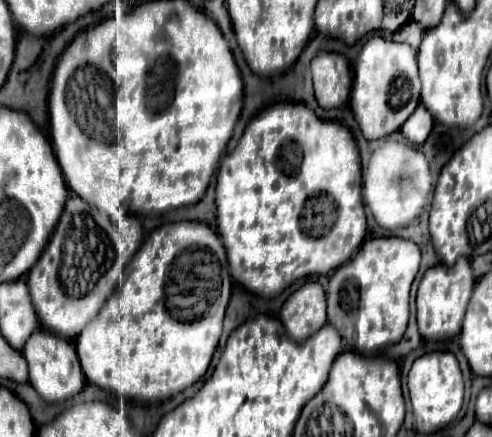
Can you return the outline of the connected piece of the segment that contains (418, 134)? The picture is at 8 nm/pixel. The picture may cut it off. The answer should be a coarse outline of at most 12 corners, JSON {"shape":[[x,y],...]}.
{"shape":[[423,104],[407,118],[401,134],[421,146],[433,128]]}

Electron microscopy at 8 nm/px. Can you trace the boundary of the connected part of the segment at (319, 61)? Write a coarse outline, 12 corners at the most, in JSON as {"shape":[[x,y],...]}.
{"shape":[[321,52],[311,62],[321,108],[349,102],[353,76],[341,54]]}

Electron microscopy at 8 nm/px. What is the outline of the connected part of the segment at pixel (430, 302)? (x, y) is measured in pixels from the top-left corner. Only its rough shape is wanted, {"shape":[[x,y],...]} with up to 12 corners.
{"shape":[[467,258],[433,266],[417,290],[425,340],[461,332],[475,286]]}

